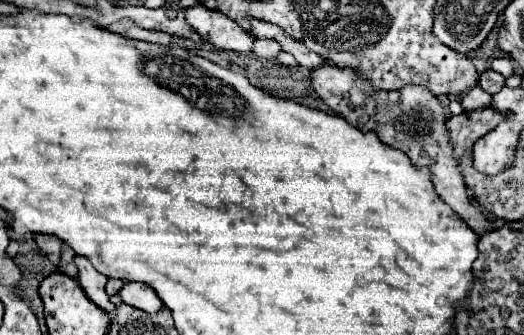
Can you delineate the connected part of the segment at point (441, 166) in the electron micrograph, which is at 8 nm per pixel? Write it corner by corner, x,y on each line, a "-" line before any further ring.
325,64
323,68
315,70
311,74
311,82
315,92
325,100
325,104
329,104
349,124
353,124
363,132
375,130
381,142
403,150
413,164
427,166
433,174
433,184
437,194
477,232
477,236
495,230
493,220
487,218
467,194
467,186
457,170
457,160
453,158
451,152
449,130
445,126
447,116
437,96
433,96
423,86
405,86
401,90
391,90
391,92
375,90
369,84
365,84
363,78
353,74
353,70
343,70
331,64

